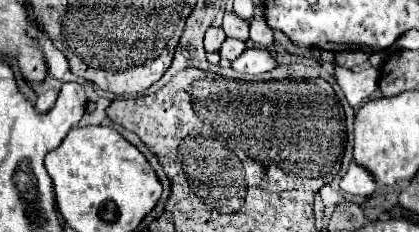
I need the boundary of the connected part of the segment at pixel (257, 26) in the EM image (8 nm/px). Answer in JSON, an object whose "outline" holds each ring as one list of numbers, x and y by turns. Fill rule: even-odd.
{"outline":[[254,18,250,22,250,40,260,48,270,48,274,44,274,34,264,22,264,18]]}

